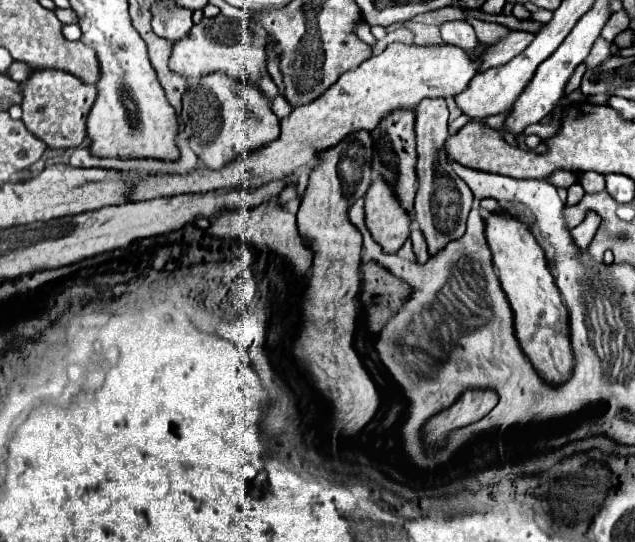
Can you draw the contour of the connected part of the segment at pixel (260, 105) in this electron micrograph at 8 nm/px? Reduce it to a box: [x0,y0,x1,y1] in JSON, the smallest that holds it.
[181,72,279,168]

